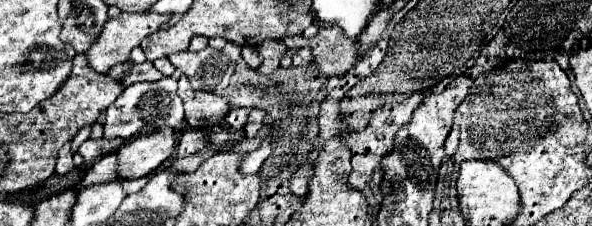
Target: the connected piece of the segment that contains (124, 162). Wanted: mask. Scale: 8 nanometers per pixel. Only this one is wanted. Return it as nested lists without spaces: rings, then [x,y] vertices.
[[[170,127],[126,141],[116,151],[118,179],[130,181],[130,179],[140,179],[140,177],[150,175],[168,157],[174,155],[174,145],[176,145],[174,129]]]

